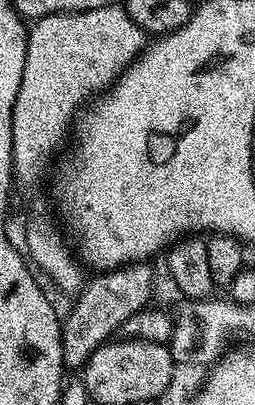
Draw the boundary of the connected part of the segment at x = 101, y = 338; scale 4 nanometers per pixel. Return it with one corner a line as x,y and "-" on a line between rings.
135,261
131,265
120,269
106,269
98,272
97,277
88,278
87,284
76,294
73,306
69,314
64,314
61,327
61,346
63,347
63,359
70,370
80,370
85,361
94,353
99,346
104,345
120,330
121,325
135,315
135,311
146,308
150,304
149,296
153,293
153,269
152,264

